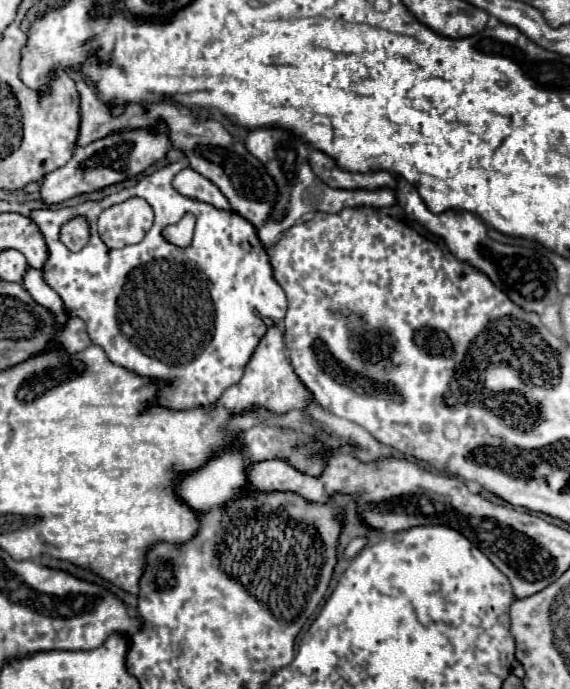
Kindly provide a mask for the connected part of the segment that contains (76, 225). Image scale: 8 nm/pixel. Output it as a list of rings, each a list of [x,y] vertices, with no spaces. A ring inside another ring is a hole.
[[[75,218],[75,220],[67,222],[61,228],[61,240],[69,250],[73,250],[73,252],[81,250],[89,240],[89,226],[87,226],[85,218]]]

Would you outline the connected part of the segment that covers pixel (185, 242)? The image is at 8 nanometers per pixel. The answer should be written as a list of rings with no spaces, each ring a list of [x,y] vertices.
[[[183,216],[175,226],[167,228],[165,238],[173,244],[177,244],[179,248],[187,248],[193,242],[193,232],[195,232],[195,216]]]

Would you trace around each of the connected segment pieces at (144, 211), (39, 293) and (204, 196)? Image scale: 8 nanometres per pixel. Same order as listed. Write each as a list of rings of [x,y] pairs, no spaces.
[[[129,198],[107,208],[97,221],[101,240],[109,248],[139,244],[153,224],[153,210],[141,198]]]
[[[29,268],[29,272],[25,274],[25,280],[23,280],[23,286],[27,288],[27,292],[29,292],[41,306],[45,306],[45,308],[49,308],[51,312],[55,312],[55,314],[57,314],[57,320],[67,320],[67,314],[65,314],[65,308],[63,308],[61,298],[45,284],[41,270]]]
[[[185,168],[175,176],[173,188],[187,198],[195,198],[195,200],[213,204],[215,208],[231,210],[231,206],[225,202],[225,196],[221,194],[221,190],[211,180],[207,180],[205,176],[201,176],[199,172],[195,172],[191,168]]]

